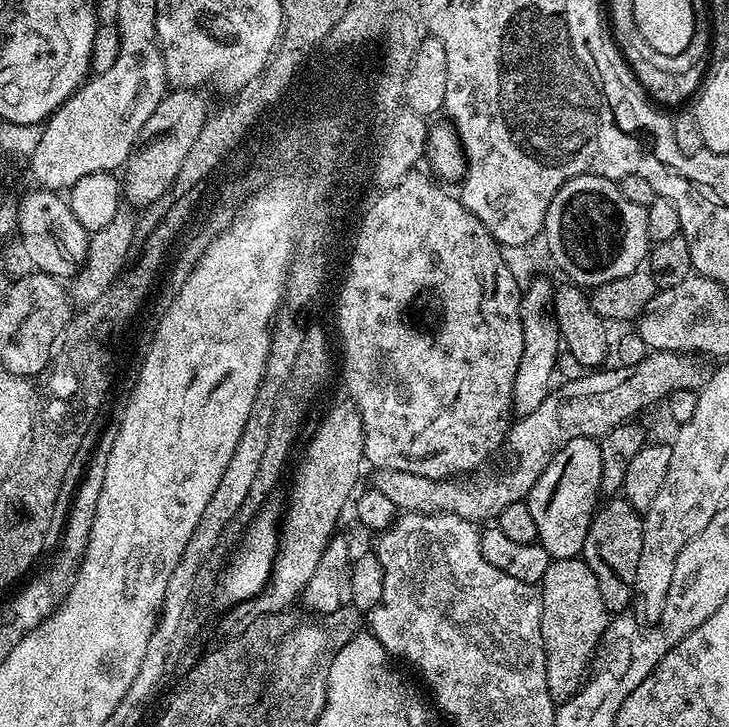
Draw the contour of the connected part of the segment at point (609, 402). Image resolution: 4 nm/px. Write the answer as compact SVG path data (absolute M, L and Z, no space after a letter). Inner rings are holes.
M649 351L641 364L626 364L605 367L603 370L588 370L577 380L568 380L564 388L549 391L548 396L529 415L521 416L509 425L506 446L517 462L512 472L488 478L455 478L446 480L426 478L409 471L377 469L373 475L373 487L386 494L402 512L452 513L472 523L494 520L511 503L528 497L534 482L546 470L550 458L574 438L596 440L607 435L621 424L629 423L643 408L667 401L674 390L704 387L706 371L699 359L678 352Z

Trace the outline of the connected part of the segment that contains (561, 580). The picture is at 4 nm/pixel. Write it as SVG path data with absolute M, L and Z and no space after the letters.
M553 560L539 585L542 602L542 642L546 650L546 686L553 700L569 700L580 691L610 623L610 613L598 590L594 570L583 560Z

